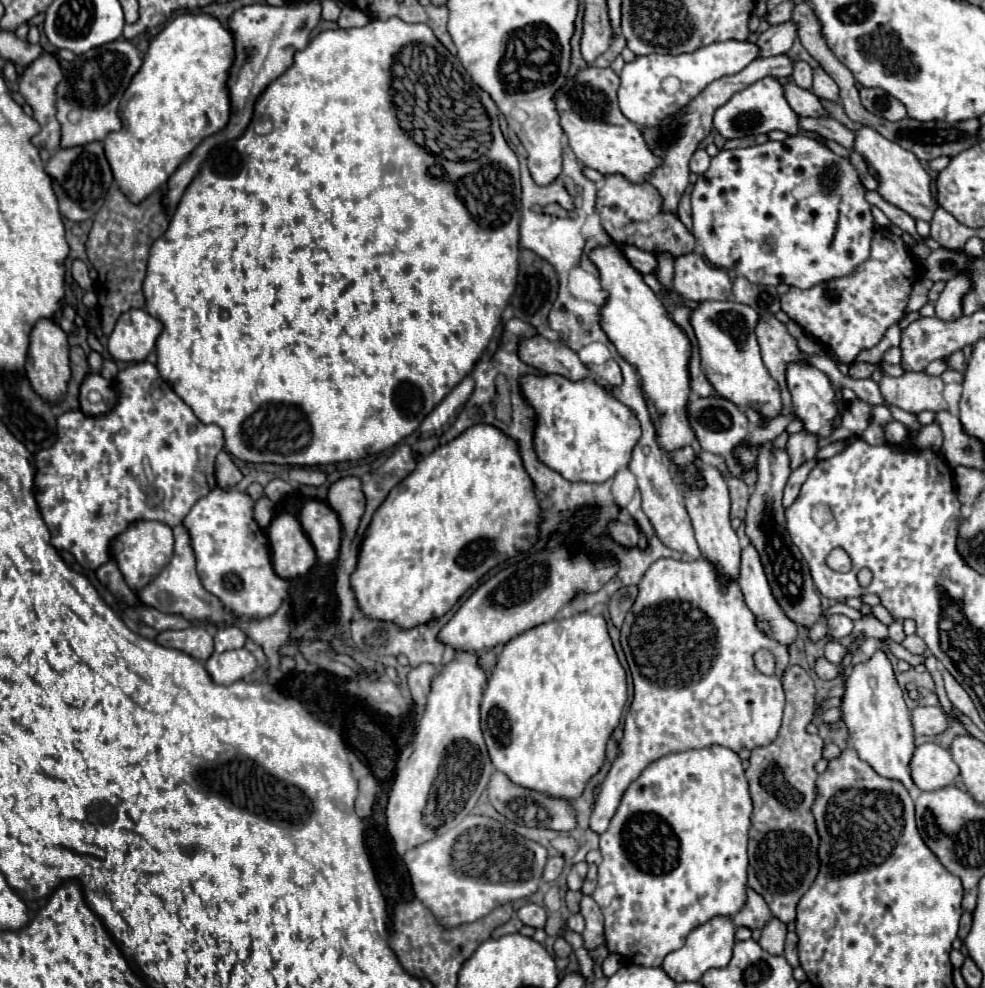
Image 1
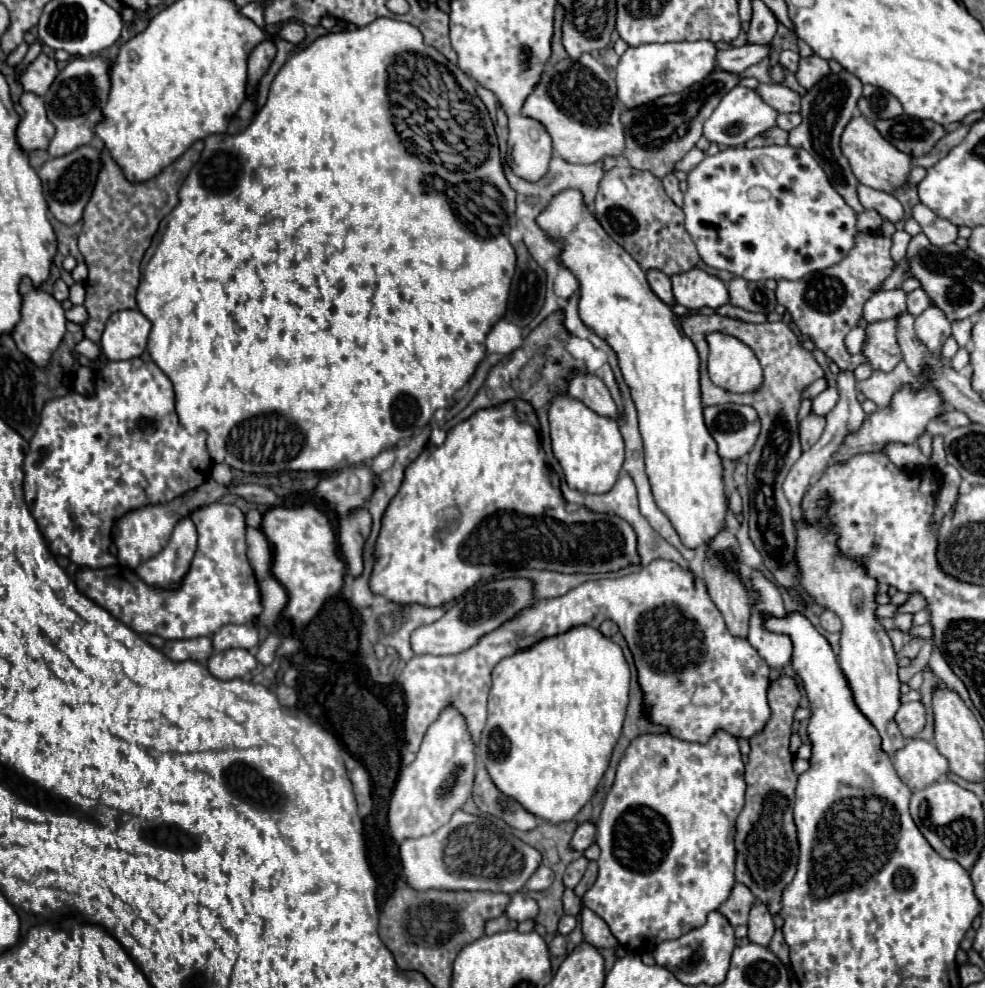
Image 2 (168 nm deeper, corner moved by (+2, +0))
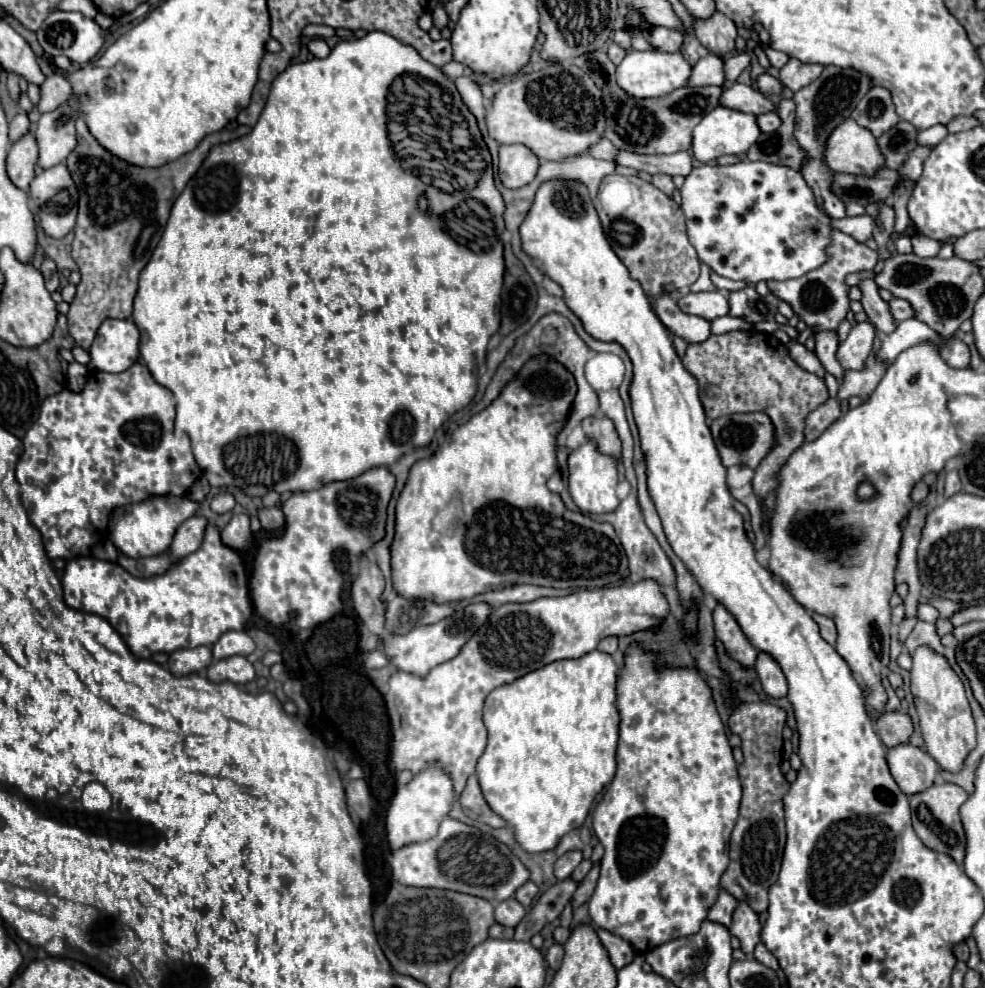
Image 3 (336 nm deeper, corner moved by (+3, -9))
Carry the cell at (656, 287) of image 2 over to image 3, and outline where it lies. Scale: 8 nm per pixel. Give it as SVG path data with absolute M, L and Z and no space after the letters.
M659 294L653 304L659 320L671 330L671 334L683 336L687 342L703 342L709 338L709 322L705 318L681 312L669 294Z

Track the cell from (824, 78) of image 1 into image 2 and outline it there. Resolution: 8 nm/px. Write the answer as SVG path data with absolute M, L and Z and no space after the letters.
M810 55L810 57L802 57L800 59L798 71L796 71L796 79L804 89L810 89L812 85L816 85L816 81L820 81L828 73L830 73L828 61L820 59L816 55Z

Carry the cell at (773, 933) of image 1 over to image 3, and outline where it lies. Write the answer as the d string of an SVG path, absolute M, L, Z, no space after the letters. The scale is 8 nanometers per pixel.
M739 902L735 914L733 914L733 924L731 932L741 940L741 950L747 956L753 956L755 946L761 942L761 922L755 910L747 906L747 902Z

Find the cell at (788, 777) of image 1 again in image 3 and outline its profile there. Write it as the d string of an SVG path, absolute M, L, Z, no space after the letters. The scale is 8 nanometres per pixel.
M741 702L731 718L729 730L743 740L745 762L739 766L739 778L743 786L741 816L735 824L729 842L729 868L721 876L721 888L733 894L739 902L747 902L757 914L769 908L769 888L777 882L783 850L785 850L785 810L783 796L789 790L779 762L783 750L783 728L787 712L767 702Z

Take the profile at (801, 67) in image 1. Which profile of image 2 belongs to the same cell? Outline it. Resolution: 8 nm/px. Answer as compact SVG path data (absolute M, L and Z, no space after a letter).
M782 51L782 53L780 53L780 63L782 63L790 73L796 73L796 69L798 69L798 59L800 59L800 55L798 55L796 51Z

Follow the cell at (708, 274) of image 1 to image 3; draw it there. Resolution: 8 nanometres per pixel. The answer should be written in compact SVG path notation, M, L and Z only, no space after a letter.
M715 290L715 292L689 292L689 294L681 296L677 304L683 312L693 314L693 316L701 316L709 322L719 316L729 314L727 296L719 290Z

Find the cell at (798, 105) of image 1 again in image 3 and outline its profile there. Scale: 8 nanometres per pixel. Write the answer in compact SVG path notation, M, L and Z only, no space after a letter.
M735 82L731 88L723 90L723 98L721 104L733 110L743 110L743 112L751 112L751 114L767 114L767 112L777 112L777 106L757 88L749 86L749 84L741 84Z

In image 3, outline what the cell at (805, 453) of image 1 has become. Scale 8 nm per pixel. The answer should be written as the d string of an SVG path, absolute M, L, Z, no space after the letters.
M829 398L825 404L815 408L813 412L809 412L807 428L805 428L805 442L817 440L839 418L841 418L841 408L839 408L837 400Z

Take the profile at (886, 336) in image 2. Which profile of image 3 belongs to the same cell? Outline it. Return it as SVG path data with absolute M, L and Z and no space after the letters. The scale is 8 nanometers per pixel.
M859 322L849 332L847 340L839 344L839 362L845 370L863 370L867 366L867 356L873 350L875 326L871 322Z

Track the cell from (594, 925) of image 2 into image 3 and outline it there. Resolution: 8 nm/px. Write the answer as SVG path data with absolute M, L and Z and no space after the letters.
M597 928L597 936L599 936L601 944L605 946L605 950L609 952L609 958L615 968L625 966L627 962L631 962L631 958L635 958L635 950L631 950L631 946L625 940L621 940L619 936L615 936L603 928Z

